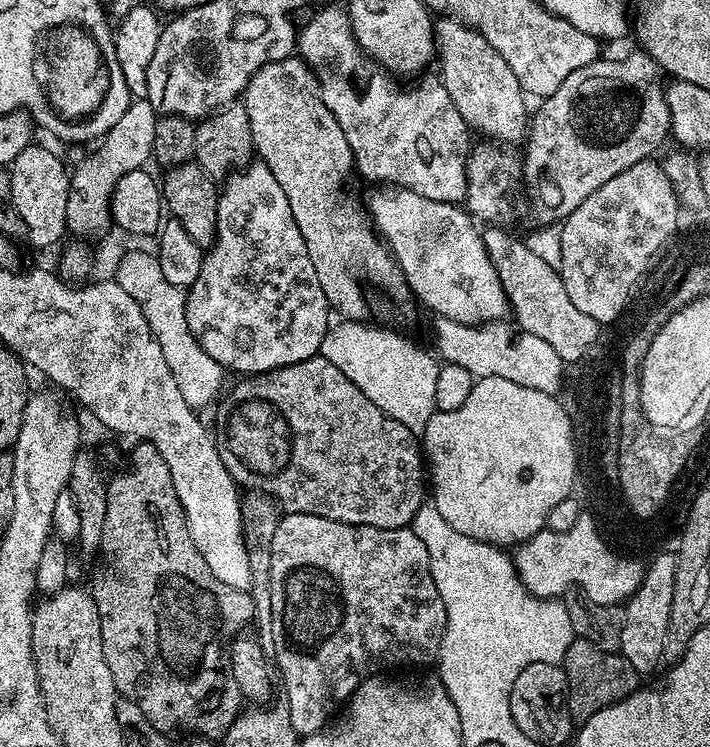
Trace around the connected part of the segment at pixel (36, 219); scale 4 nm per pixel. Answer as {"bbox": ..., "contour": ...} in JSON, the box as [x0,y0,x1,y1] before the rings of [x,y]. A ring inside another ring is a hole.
{"bbox":[10,142,70,248],"contour":[[[33,142],[14,158],[10,165],[10,190],[12,201],[22,214],[28,231],[27,243],[36,248],[52,248],[68,232],[66,208],[69,190],[70,168],[63,164],[48,148]]]}

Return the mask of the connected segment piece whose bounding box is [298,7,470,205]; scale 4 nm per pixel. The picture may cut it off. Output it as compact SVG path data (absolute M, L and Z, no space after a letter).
M343 7L320 8L302 24L298 32L298 56L316 73L322 102L326 110L338 118L338 126L342 126L342 134L346 134L346 142L350 142L357 173L361 172L368 180L380 180L376 182L384 186L422 194L422 198L430 198L434 202L459 205L463 201L468 185L466 166L470 129L462 114L458 114L458 106L450 102L450 94L446 94L443 82L435 75L425 75L425 80L417 88L391 88L389 77L383 71L372 72L373 65L358 46L352 33L352 23Z

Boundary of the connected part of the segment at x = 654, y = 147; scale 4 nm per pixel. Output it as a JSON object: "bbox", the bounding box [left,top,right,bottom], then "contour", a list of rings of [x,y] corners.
{"bbox":[522,50,672,226],"contour":[[[643,50],[635,51],[636,52],[630,53],[629,56],[622,57],[621,60],[604,60],[605,58],[598,58],[586,66],[582,66],[578,70],[574,70],[574,74],[570,74],[570,78],[566,78],[566,82],[562,82],[562,86],[558,86],[558,90],[554,90],[554,94],[545,96],[539,101],[540,109],[538,109],[537,112],[535,109],[534,115],[530,120],[530,127],[526,133],[526,145],[528,144],[528,146],[522,150],[522,180],[526,185],[526,192],[528,188],[528,200],[530,203],[532,203],[532,212],[534,215],[536,215],[535,223],[537,225],[548,226],[551,225],[553,221],[563,221],[564,217],[568,216],[574,210],[578,210],[578,206],[582,206],[582,202],[586,202],[586,198],[590,198],[590,194],[594,194],[594,190],[598,190],[598,186],[602,186],[602,182],[610,182],[610,178],[614,178],[614,174],[622,174],[622,170],[626,170],[626,166],[634,166],[634,162],[642,162],[643,160],[655,157],[657,155],[656,151],[658,151],[660,148],[660,143],[662,143],[664,139],[666,141],[669,139],[672,130],[672,123],[670,122],[670,110],[668,109],[668,103],[664,97],[666,88],[663,83],[660,85],[660,76],[662,77],[661,69],[657,68],[655,61],[652,60],[651,56],[649,56],[647,52]]]}

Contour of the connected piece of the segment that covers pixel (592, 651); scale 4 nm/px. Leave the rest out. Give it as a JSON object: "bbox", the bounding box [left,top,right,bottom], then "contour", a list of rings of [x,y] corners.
{"bbox":[562,637,641,725],"contour":[[[573,637],[570,647],[562,661],[567,676],[567,708],[570,710],[573,725],[585,724],[606,706],[625,700],[630,693],[640,687],[641,675],[620,653],[599,650],[588,639]]]}

